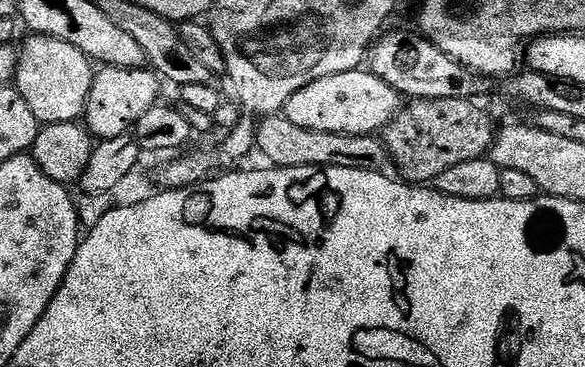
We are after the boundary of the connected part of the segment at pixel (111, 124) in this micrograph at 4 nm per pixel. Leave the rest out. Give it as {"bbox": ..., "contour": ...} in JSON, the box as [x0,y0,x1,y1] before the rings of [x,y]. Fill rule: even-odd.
{"bbox":[83,66,163,140],"contour":[[[101,66],[93,75],[91,92],[87,96],[87,104],[83,115],[83,125],[94,139],[104,140],[123,136],[130,133],[136,127],[137,121],[142,118],[143,112],[151,112],[153,106],[158,105],[163,82],[158,75],[154,74],[152,69],[128,70],[127,68],[115,68],[114,66]]]}

